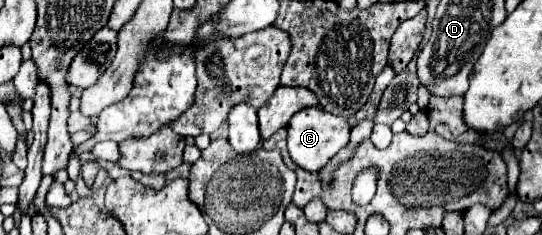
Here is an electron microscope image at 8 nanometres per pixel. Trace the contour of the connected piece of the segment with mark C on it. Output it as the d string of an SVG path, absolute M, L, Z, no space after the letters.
M304 108L292 116L288 124L288 152L290 158L308 172L318 172L328 164L328 160L338 154L340 148L348 144L350 128L348 122L342 116L332 116L326 112L320 112L320 108Z

